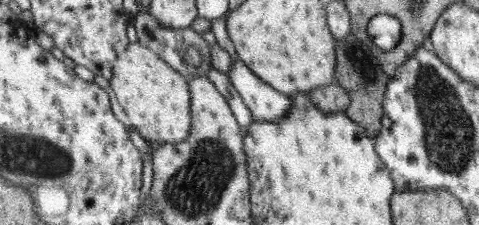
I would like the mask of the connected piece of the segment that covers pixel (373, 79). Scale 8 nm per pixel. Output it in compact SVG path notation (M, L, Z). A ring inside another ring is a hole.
M351 33L347 38L337 39L336 43L335 79L347 90L351 99L346 114L360 126L364 126L369 136L377 140L381 133L379 124L384 116L384 98L387 97L386 91L392 77L381 68L378 57L372 52L369 45L361 41L355 34Z

